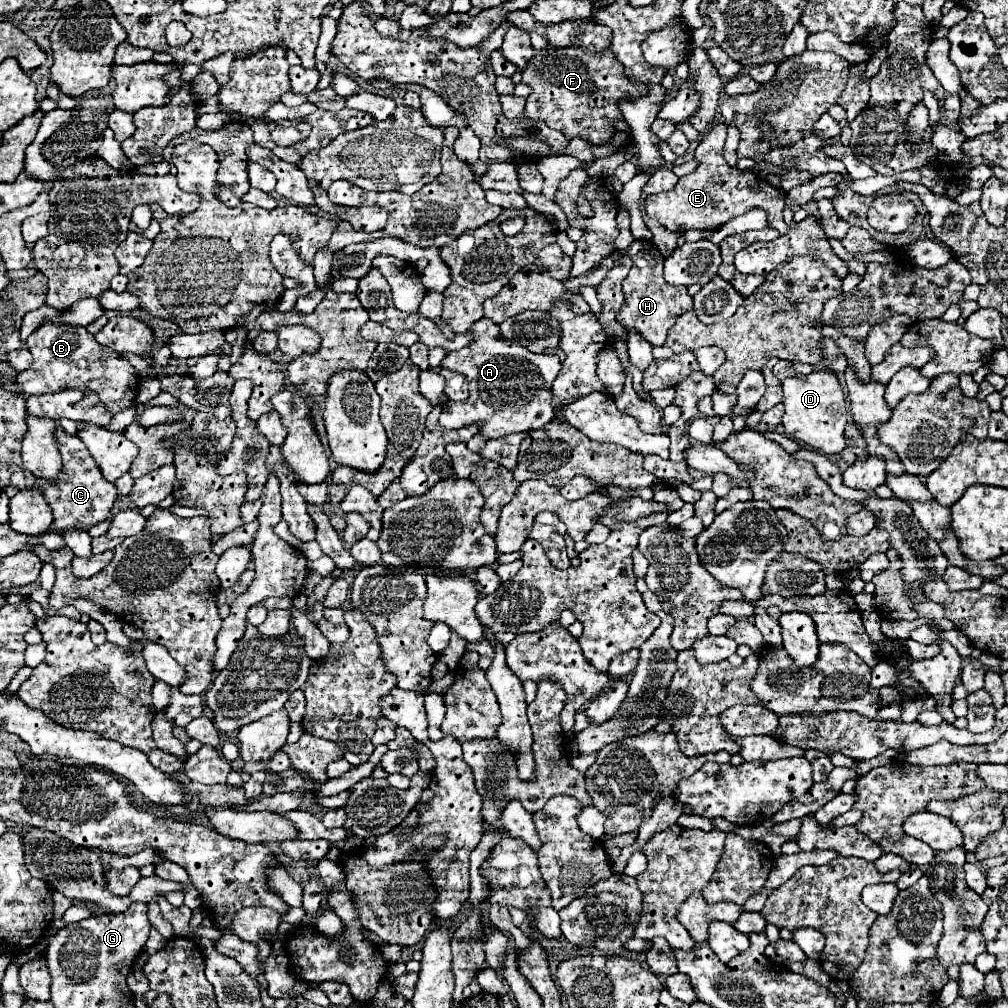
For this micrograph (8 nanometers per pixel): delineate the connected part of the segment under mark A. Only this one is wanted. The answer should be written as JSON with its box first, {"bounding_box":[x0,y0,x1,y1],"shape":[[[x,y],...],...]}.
{"bounding_box":[440,317,562,439],"shape":[[[486,317],[470,327],[472,343],[460,351],[448,351],[442,367],[462,373],[470,383],[470,397],[466,401],[448,401],[442,405],[440,425],[446,429],[460,429],[462,425],[482,421],[480,435],[484,439],[498,439],[510,433],[534,431],[554,419],[550,409],[552,381],[558,377],[562,363],[556,355],[538,355],[526,347],[494,339],[494,321]]]}

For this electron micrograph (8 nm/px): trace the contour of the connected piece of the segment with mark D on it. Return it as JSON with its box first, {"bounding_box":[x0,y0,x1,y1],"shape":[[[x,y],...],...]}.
{"bounding_box":[782,369,848,453],"shape":[[[822,369],[810,375],[788,377],[782,381],[782,387],[782,403],[786,407],[786,413],[782,417],[784,433],[808,449],[820,453],[840,453],[846,447],[844,427],[848,423],[848,405],[836,373]]]}

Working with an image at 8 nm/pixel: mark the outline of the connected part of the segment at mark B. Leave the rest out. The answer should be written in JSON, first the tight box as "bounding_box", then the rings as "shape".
{"bounding_box":[16,321,140,413],"shape":[[[44,321],[26,343],[34,355],[34,363],[28,371],[18,373],[16,381],[24,393],[42,395],[68,387],[90,387],[98,393],[100,401],[106,403],[112,413],[118,413],[132,405],[132,399],[140,385],[138,371],[126,359],[120,359],[114,351],[106,351],[104,345],[100,345],[84,327],[68,327],[56,321]]]}

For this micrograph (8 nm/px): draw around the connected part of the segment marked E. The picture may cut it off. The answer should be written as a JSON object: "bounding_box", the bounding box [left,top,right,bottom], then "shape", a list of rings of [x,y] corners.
{"bounding_box":[644,121,786,233],"shape":[[[720,121],[702,137],[700,145],[696,147],[696,159],[700,159],[698,169],[682,177],[672,191],[648,195],[644,205],[646,215],[658,219],[666,229],[680,233],[686,229],[716,229],[728,223],[730,219],[744,215],[750,209],[764,209],[768,213],[768,225],[784,233],[786,223],[782,221],[782,209],[786,193],[780,187],[770,185],[768,181],[750,175],[750,171],[742,173],[740,169],[732,169],[722,157],[724,141],[726,141],[726,125]]]}

